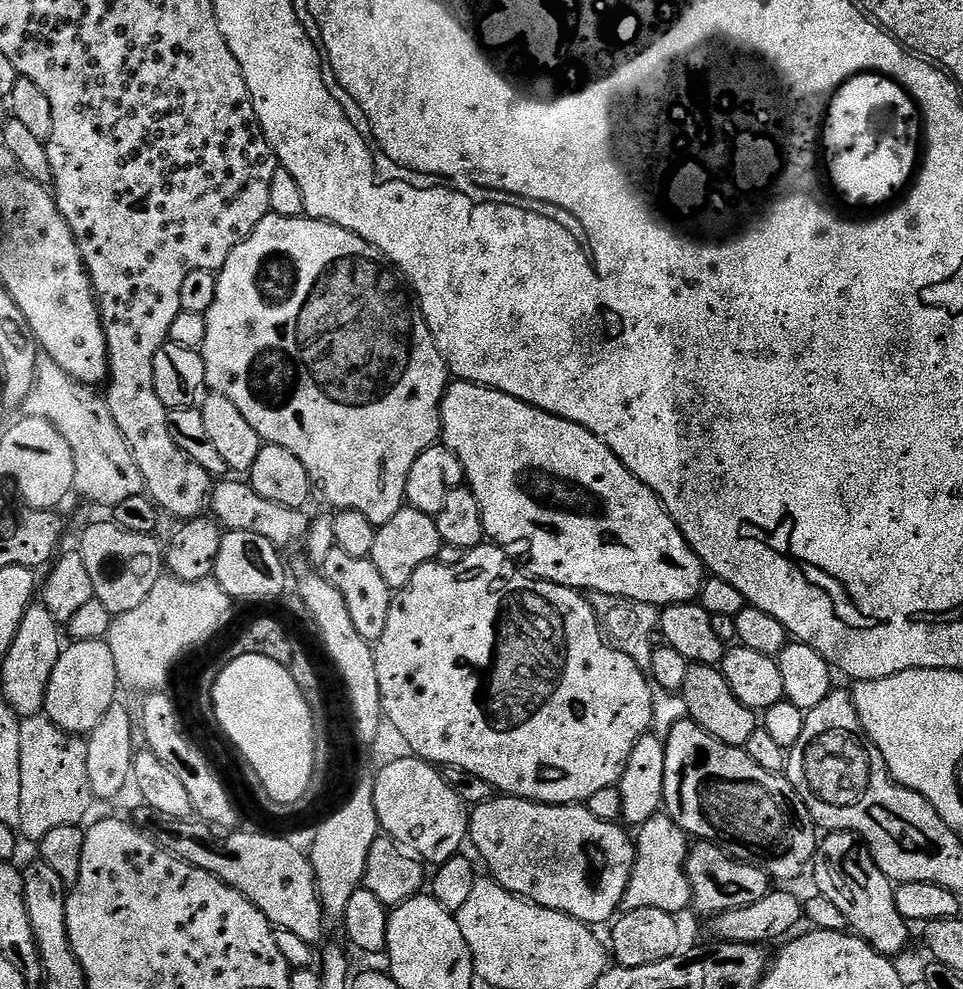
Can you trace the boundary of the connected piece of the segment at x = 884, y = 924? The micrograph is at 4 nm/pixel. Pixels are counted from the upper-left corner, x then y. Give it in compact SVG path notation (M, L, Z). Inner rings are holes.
M829 831L828 836L816 845L814 863L810 872L816 875L815 891L830 898L846 918L848 928L882 955L896 958L896 955L908 944L909 921L898 914L896 890L874 862L867 842L853 832Z

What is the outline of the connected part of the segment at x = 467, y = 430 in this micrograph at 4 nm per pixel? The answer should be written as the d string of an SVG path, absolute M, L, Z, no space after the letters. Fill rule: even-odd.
M456 380L449 383L444 392L444 401L440 404L440 431L442 444L463 464L467 487L472 489L474 498L478 498L485 537L503 549L507 544L516 544L516 540L524 540L524 544L532 548L532 562L526 568L535 579L549 580L552 584L561 584L577 590L614 594L622 598L630 598L634 602L646 602L657 606L687 604L699 597L700 587L704 585L706 579L704 563L697 558L696 551L686 542L674 518L670 518L670 514L665 510L664 503L597 436L590 434L590 430L549 412L538 410L532 404L522 402L510 394L502 394L481 384L472 384L469 380Z

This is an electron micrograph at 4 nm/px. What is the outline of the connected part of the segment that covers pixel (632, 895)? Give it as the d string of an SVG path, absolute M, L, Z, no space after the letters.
M667 814L651 816L645 824L639 825L635 833L636 861L632 866L626 892L620 902L624 912L639 908L653 908L663 912L681 914L693 907L692 887L688 877L688 849L690 837L673 822Z

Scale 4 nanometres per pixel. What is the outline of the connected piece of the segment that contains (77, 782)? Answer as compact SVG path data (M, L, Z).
M37 714L20 720L22 810L18 832L25 841L39 842L54 826L85 823L84 815L94 805L90 778L86 774L87 757L87 743L79 735L63 732L47 716Z

